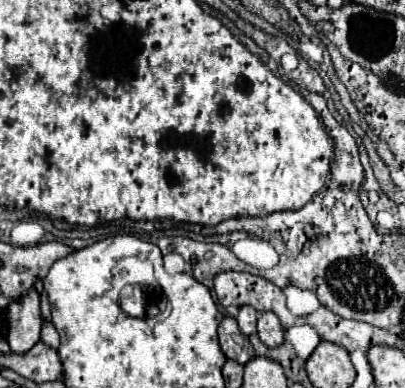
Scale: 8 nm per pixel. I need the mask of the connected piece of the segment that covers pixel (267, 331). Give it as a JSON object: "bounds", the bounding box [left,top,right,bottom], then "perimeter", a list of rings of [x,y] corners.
{"bounds":[258,311,284,347],"perimeter":[[[272,311],[258,315],[258,337],[268,347],[278,347],[284,341],[284,327]]]}

